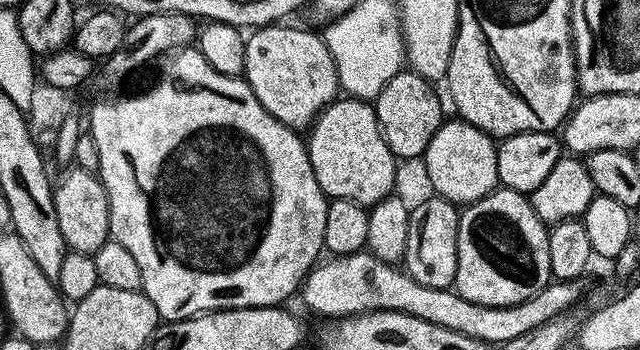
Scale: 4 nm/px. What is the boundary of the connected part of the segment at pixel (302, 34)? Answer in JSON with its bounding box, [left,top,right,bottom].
[243,22,339,130]

